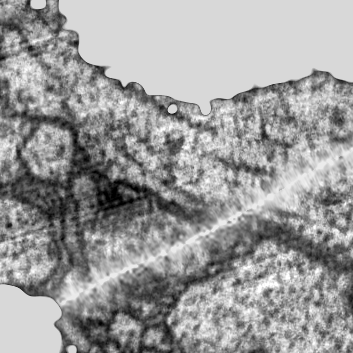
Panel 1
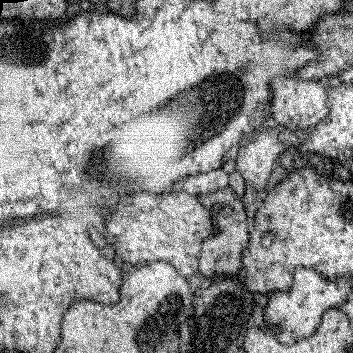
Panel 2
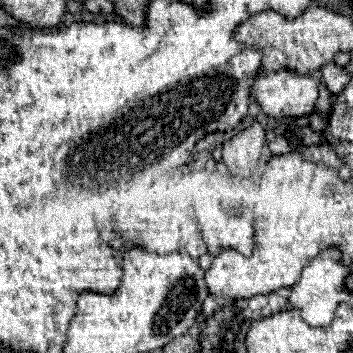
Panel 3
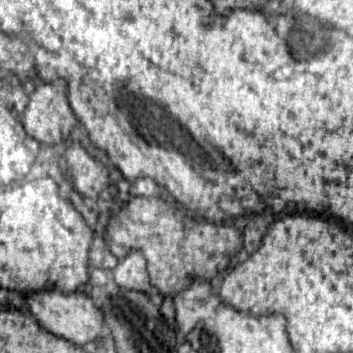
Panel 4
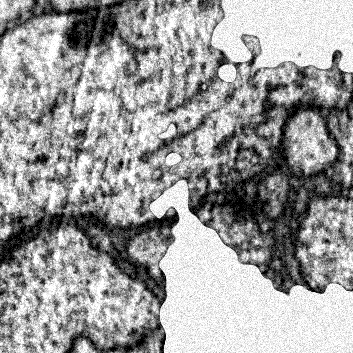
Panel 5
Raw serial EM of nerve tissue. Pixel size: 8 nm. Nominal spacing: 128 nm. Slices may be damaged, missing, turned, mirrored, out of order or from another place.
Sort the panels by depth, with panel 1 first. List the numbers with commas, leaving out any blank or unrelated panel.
1, 5, 4, 2, 3

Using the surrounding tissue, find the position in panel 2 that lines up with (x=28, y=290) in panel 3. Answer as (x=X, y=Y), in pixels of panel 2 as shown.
(x=20, y=291)

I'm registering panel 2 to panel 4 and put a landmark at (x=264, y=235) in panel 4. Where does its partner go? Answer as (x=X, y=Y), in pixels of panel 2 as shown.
(x=88, y=235)

